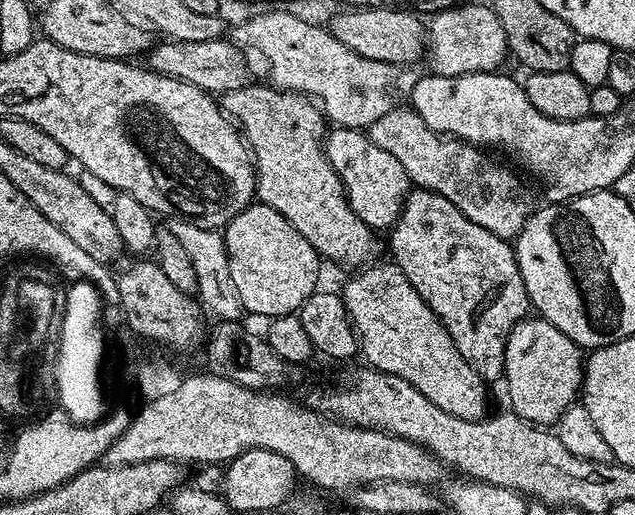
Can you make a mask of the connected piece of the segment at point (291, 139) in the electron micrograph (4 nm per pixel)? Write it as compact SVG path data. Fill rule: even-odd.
M247 85L232 89L221 96L220 106L231 120L236 121L240 134L254 160L257 202L268 205L280 213L316 249L323 259L331 259L342 267L362 267L374 255L375 232L352 211L346 200L346 190L326 156L324 146L328 134L328 123L322 108L309 95L298 95L295 91L280 91L273 85L253 87Z

